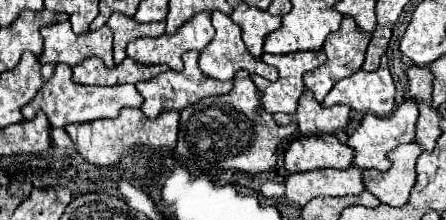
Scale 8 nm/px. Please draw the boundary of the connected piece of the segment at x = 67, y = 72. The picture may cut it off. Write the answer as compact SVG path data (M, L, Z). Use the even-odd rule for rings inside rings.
M58 63L52 79L38 91L38 95L22 107L24 119L34 119L38 111L44 111L52 127L66 127L70 123L86 123L102 117L118 117L124 107L140 107L142 97L134 85L114 85L114 87L88 87L72 83L72 69Z

